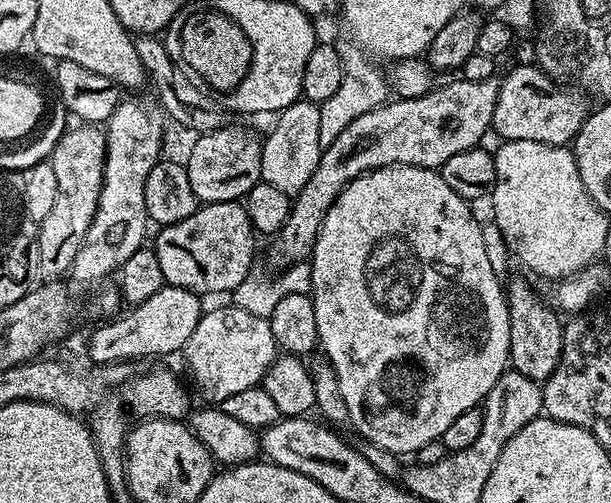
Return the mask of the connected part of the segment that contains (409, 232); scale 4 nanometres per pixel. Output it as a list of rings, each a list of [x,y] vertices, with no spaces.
[[[391,165],[390,167],[382,167],[381,169],[372,169],[368,173],[356,177],[342,190],[338,195],[338,199],[334,199],[334,203],[330,207],[330,211],[326,215],[322,227],[318,231],[316,242],[310,254],[310,262],[313,269],[313,285],[310,296],[314,303],[314,320],[318,322],[319,348],[321,350],[324,349],[325,354],[323,353],[323,356],[326,358],[328,364],[334,367],[340,394],[346,399],[346,407],[349,408],[351,428],[356,428],[363,440],[370,443],[378,443],[378,447],[386,447],[386,451],[397,455],[405,455],[404,453],[414,455],[422,447],[426,447],[426,443],[441,440],[446,427],[450,427],[450,423],[454,423],[454,419],[458,419],[458,415],[462,415],[462,411],[470,411],[477,408],[483,402],[484,396],[491,391],[494,383],[498,383],[498,379],[510,365],[508,359],[510,355],[510,315],[508,314],[506,289],[502,281],[500,285],[499,279],[496,278],[496,269],[492,266],[492,257],[488,254],[487,243],[484,242],[484,229],[480,226],[479,219],[472,214],[472,209],[468,205],[471,204],[465,198],[459,197],[454,191],[454,187],[449,187],[446,179],[442,179],[442,175],[435,169],[423,169],[422,167],[414,167],[413,165]]]

